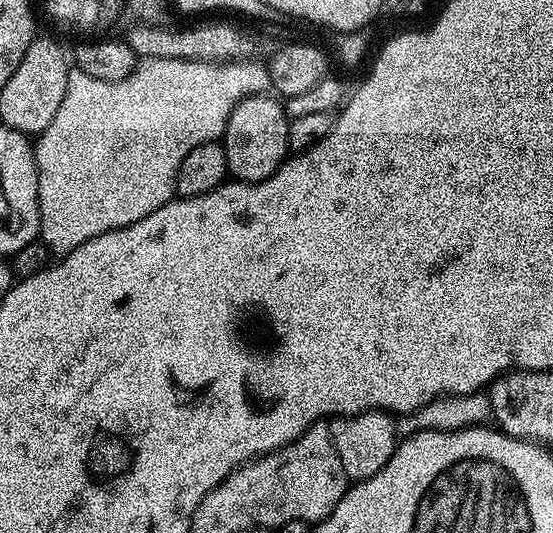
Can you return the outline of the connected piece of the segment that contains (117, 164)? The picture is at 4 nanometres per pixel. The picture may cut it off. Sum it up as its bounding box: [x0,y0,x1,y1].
[35,58,270,255]

